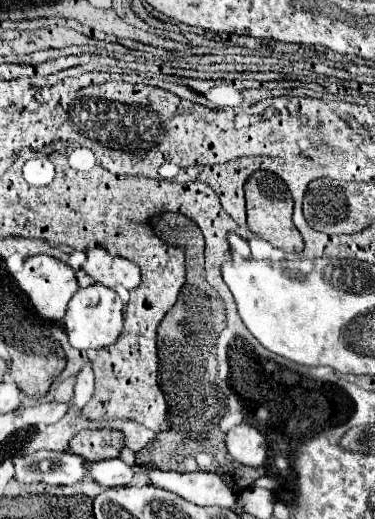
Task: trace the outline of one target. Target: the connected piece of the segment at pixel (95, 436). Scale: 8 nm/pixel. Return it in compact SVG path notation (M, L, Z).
M83 430L69 442L69 450L87 462L117 458L123 448L123 434L117 430Z

